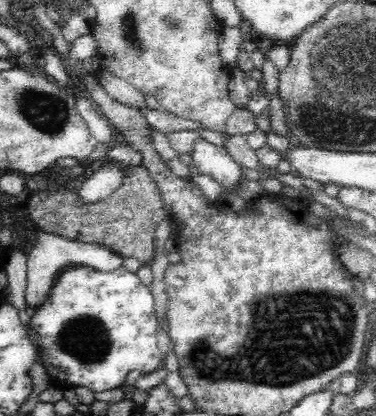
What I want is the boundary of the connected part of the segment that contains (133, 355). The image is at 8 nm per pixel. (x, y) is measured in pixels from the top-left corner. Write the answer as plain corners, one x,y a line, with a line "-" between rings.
84,265
61,271
49,290
47,300
31,310
30,319
30,325
39,337
41,363
51,385
62,390
81,385
93,393
101,393
107,389
121,388
129,371
137,369
144,374
163,368
164,356
158,346
154,305
151,290
140,282
135,272
129,272
122,265
109,273
95,271

